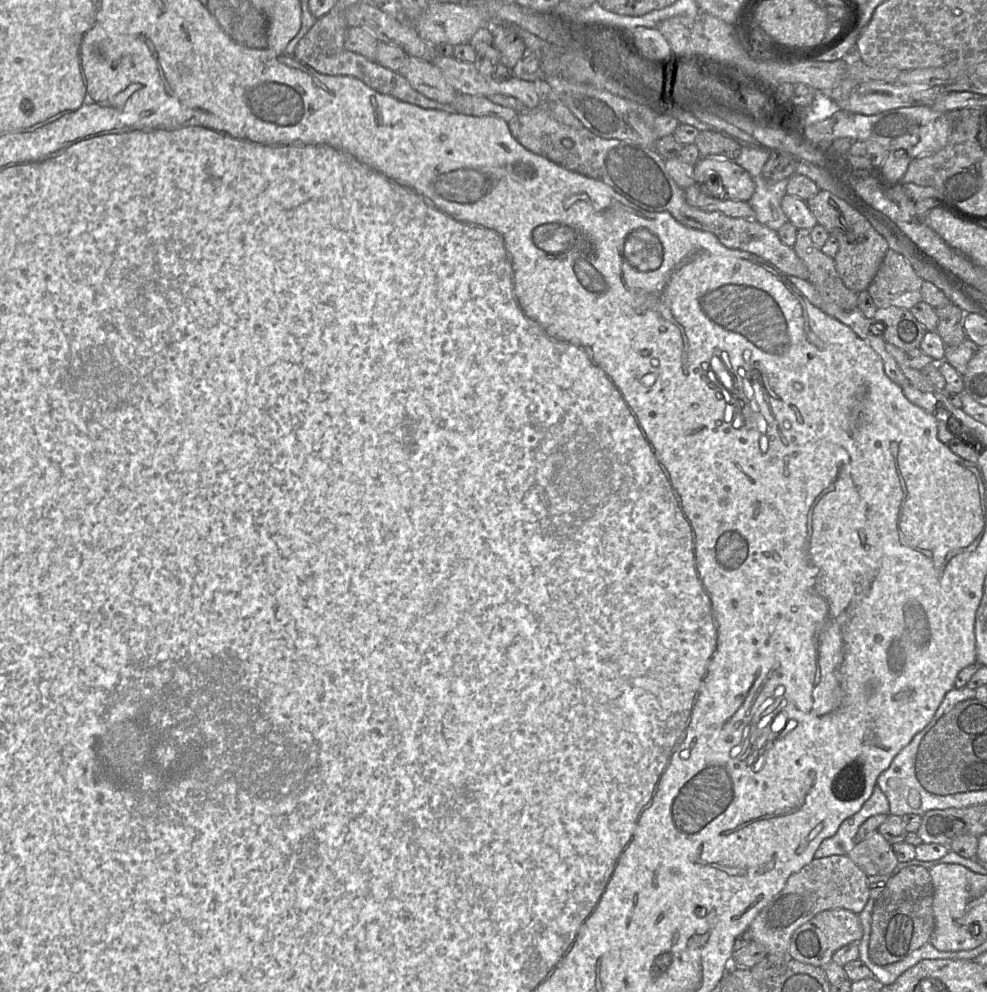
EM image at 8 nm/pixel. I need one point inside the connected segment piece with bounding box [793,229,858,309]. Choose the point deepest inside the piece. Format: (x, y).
(822, 271)

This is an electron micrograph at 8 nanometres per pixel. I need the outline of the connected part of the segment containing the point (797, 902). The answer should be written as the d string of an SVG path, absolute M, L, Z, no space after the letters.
M831 855L813 859L797 873L790 876L785 887L758 913L747 931L751 939L765 947L768 954L786 955L794 931L816 916L829 909L847 909L859 914L870 898L868 876L849 858L848 855Z

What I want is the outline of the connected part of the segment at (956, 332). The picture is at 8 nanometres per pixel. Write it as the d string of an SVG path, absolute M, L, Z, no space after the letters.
M949 304L944 307L935 308L938 316L936 331L946 346L958 346L967 338L964 330L964 319L966 312L960 307Z

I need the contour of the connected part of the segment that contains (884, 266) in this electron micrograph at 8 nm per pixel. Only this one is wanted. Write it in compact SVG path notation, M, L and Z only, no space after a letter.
M889 248L867 291L877 308L895 306L910 310L915 304L922 301L923 282L924 280L918 276L905 257Z

